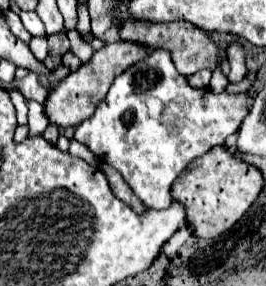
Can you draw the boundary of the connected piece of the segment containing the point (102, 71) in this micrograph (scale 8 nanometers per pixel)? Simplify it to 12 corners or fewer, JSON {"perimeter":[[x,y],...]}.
{"perimeter":[[105,44],[45,100],[49,124],[87,120],[113,80],[149,54]]}

